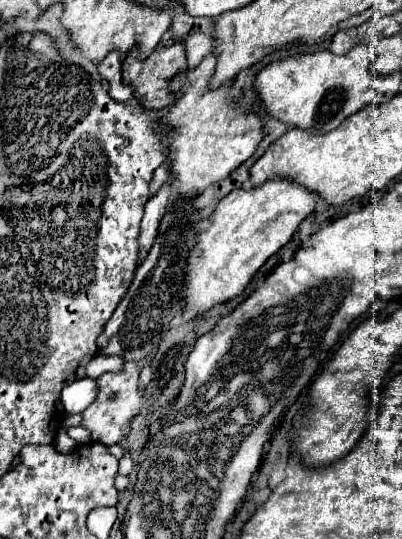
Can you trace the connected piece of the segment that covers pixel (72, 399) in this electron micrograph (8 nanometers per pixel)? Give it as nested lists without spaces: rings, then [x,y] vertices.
[[[81,378],[63,388],[61,402],[63,402],[67,414],[81,414],[95,400],[95,396],[97,396],[95,380]]]

